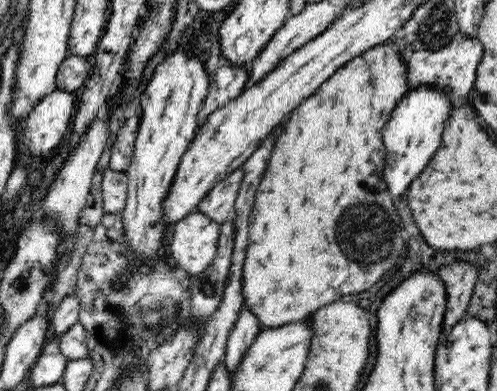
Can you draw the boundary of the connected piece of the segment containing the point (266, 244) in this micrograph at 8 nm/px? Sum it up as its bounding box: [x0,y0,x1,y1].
[242,41,410,330]

